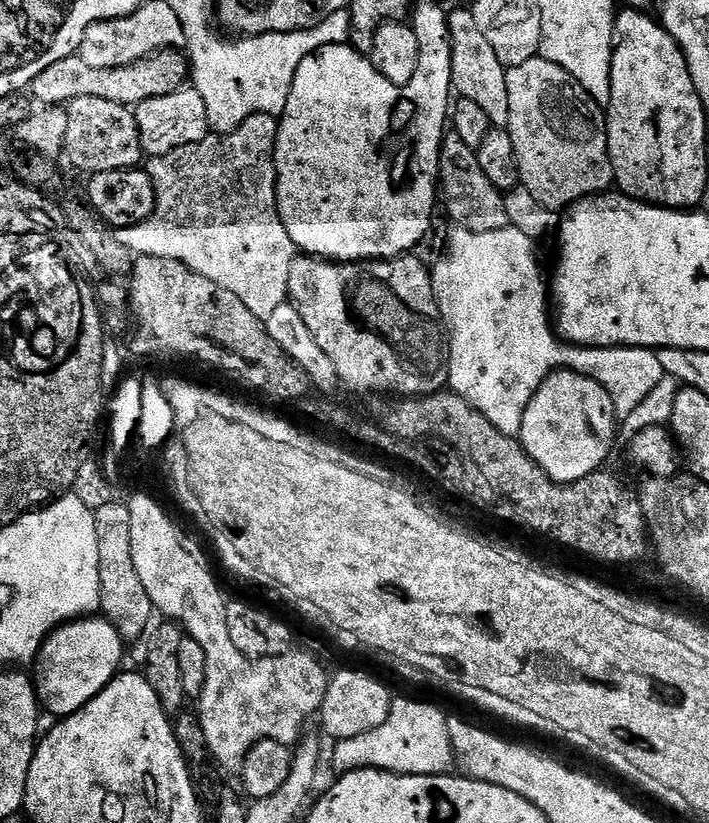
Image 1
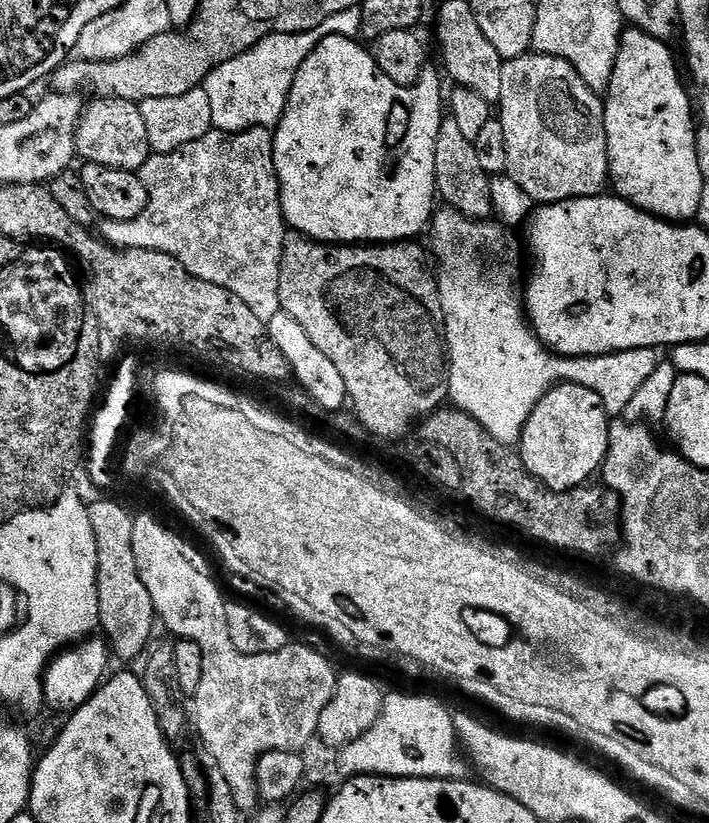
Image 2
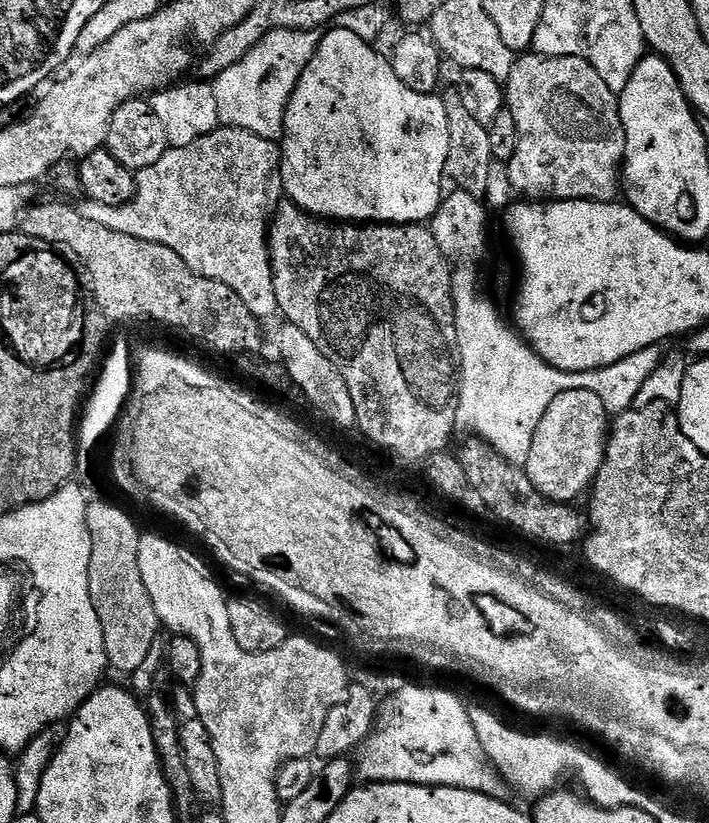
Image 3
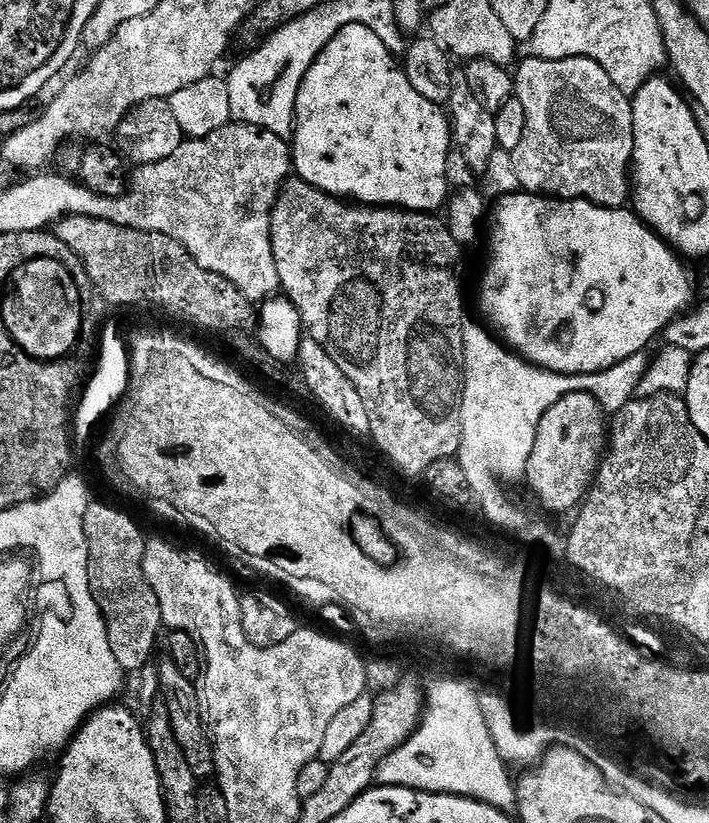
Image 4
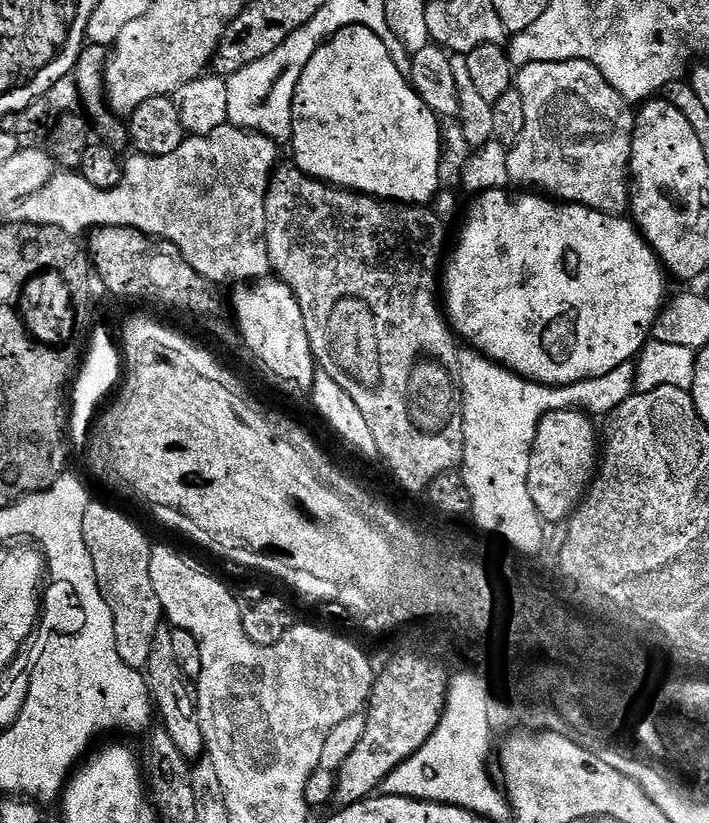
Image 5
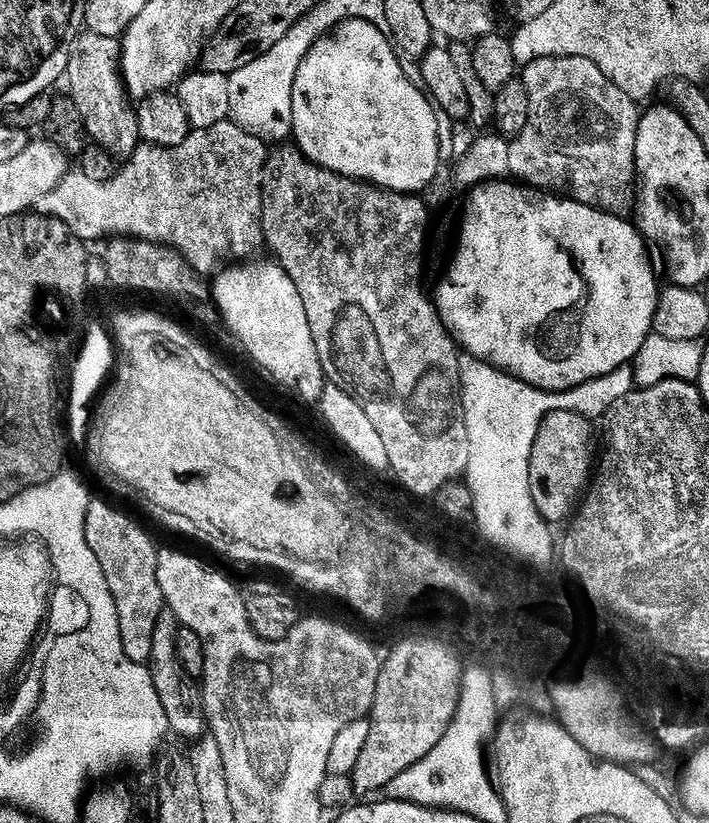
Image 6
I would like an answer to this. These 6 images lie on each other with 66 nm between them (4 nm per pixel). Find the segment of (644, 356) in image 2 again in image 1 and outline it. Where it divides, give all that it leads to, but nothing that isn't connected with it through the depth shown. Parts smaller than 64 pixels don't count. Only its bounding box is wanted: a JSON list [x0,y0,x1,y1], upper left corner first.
[431,226,665,437]

